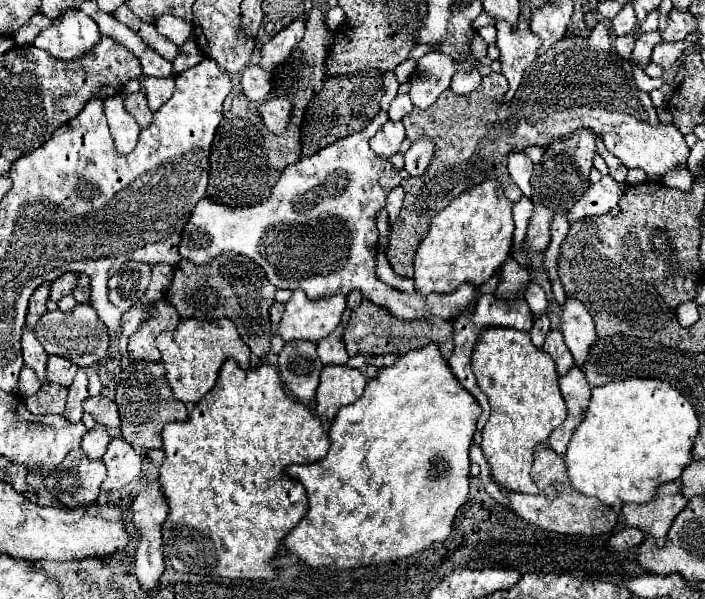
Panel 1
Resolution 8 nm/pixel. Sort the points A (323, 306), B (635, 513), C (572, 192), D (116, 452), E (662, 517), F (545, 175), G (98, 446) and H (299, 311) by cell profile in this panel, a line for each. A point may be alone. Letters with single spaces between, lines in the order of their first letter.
A H
B E
C F
D
G

